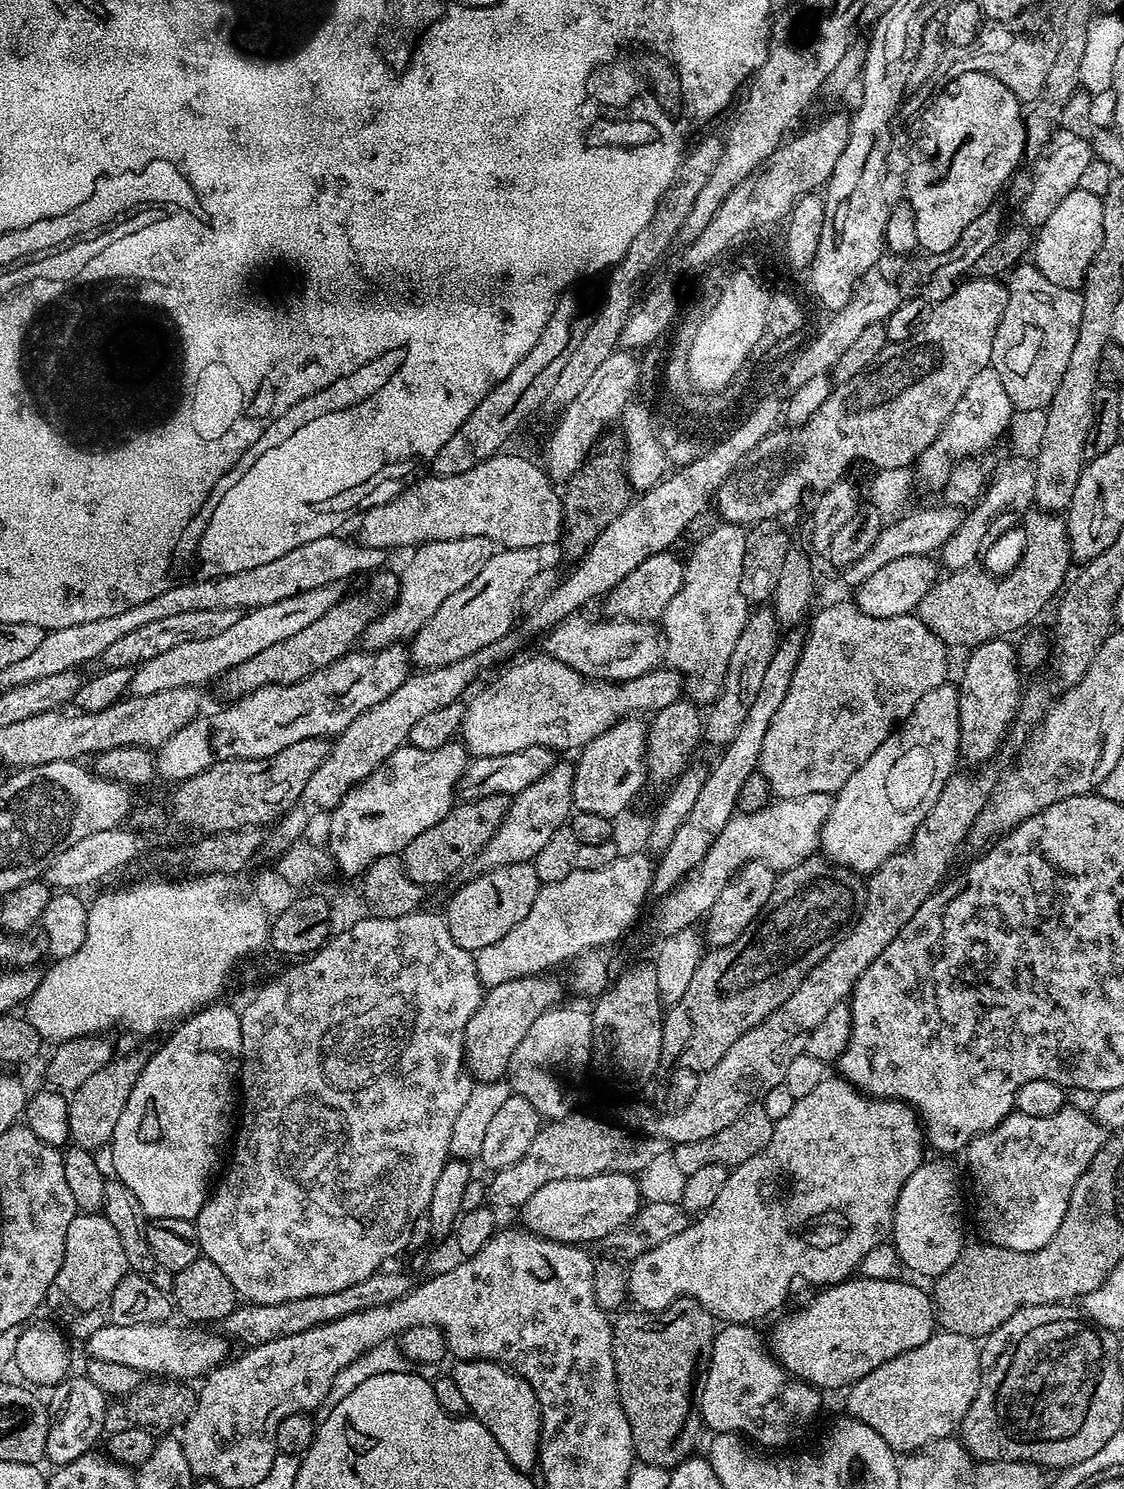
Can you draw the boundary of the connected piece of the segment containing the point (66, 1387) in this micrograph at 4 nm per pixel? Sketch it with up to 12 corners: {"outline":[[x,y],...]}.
{"outline":[[69,1375],[54,1393],[44,1456],[74,1462],[106,1432],[110,1400],[88,1376]]}

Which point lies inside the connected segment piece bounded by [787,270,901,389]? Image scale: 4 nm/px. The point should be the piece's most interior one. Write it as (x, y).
(874, 298)

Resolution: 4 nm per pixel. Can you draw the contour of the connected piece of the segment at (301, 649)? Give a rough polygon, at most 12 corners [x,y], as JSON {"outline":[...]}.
{"outline":[[395,571],[345,595],[318,622],[225,672],[238,700],[293,684],[363,641],[400,593]]}

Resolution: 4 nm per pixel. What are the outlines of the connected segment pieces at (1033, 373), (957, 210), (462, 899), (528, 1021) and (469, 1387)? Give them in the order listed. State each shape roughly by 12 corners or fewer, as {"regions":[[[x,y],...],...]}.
{"regions":[[[1016,264],[990,366],[1017,413],[1054,398],[1082,298]],[[961,72],[933,98],[906,201],[950,250],[1026,156],[1022,101]],[[532,862],[491,868],[449,898],[454,942],[474,954],[530,914]],[[543,974],[485,991],[464,1063],[499,1081],[530,1026],[563,1001]],[[494,1360],[452,1372],[467,1411],[519,1472],[540,1458],[540,1403]]]}

